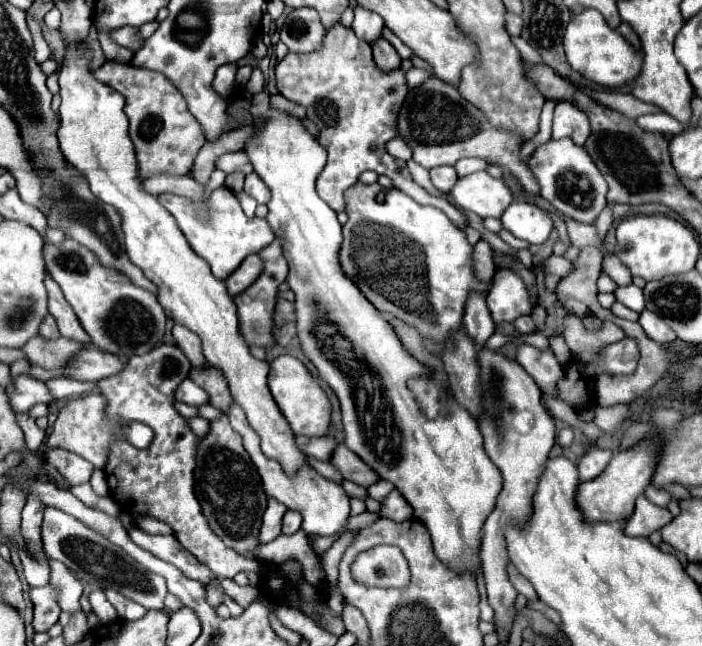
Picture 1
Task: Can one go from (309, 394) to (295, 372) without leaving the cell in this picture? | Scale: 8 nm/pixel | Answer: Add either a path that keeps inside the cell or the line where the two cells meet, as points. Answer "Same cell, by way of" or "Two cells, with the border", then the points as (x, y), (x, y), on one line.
Same cell, by way of (295, 387)

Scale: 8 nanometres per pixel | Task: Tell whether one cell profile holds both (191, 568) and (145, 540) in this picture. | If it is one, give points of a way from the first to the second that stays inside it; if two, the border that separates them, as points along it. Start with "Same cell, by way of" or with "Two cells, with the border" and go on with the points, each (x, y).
Same cell, by way of (167, 556)

